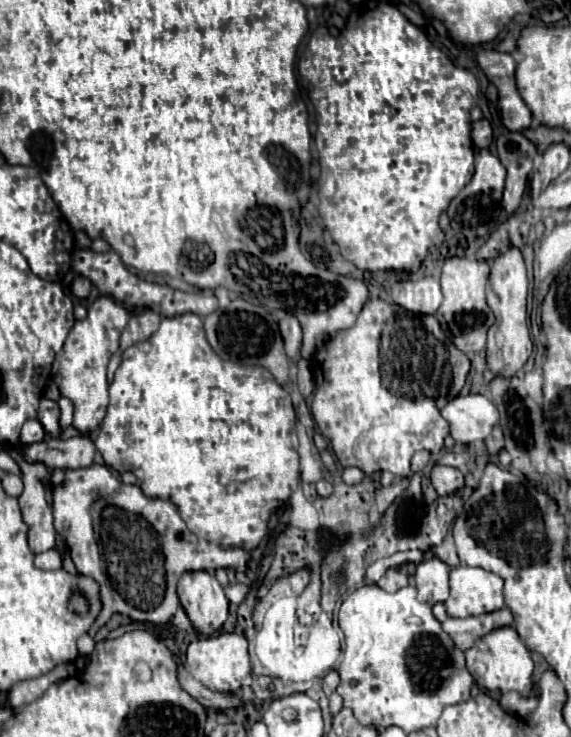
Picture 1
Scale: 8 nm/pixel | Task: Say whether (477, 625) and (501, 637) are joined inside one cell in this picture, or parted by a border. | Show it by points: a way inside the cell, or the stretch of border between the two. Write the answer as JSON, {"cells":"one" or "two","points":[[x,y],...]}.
{"cells":"two","points":[[465,651],[469,650],[476,643],[476,640],[486,636],[493,629],[508,626],[514,627]]}

